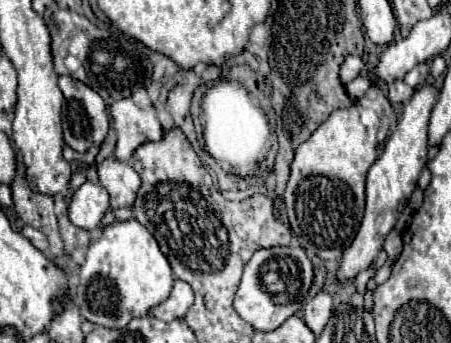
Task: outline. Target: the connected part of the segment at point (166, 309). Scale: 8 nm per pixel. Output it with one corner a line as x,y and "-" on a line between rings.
176,280
172,294
162,304
154,306
150,310
150,314
164,322
170,322
174,318
184,318
184,314
192,302
194,302
194,292
192,292
190,284
186,284
184,280

